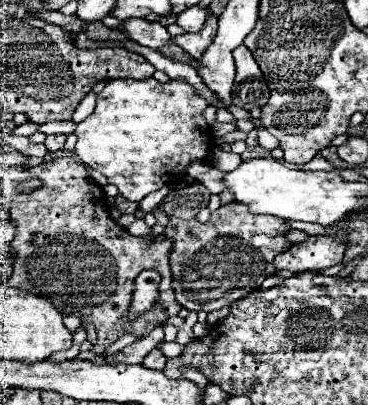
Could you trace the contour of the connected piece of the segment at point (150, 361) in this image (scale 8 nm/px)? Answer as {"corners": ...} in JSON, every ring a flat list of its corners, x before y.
{"corners":[[151,350,151,354,147,354,145,356,145,366,149,366,149,368,153,368,153,370,163,370,163,366,165,366,165,356,163,356,163,352,161,350]]}

